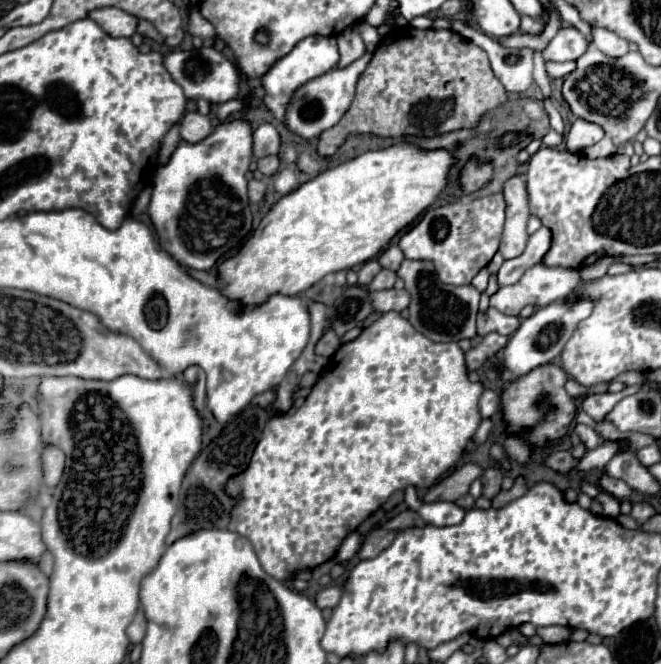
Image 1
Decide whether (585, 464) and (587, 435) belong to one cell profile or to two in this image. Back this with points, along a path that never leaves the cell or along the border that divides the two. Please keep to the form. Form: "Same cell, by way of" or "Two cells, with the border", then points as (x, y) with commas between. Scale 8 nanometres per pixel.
Two cells, with the border (587, 451), (594, 450), (598, 448), (598, 446), (606, 443), (607, 441)

